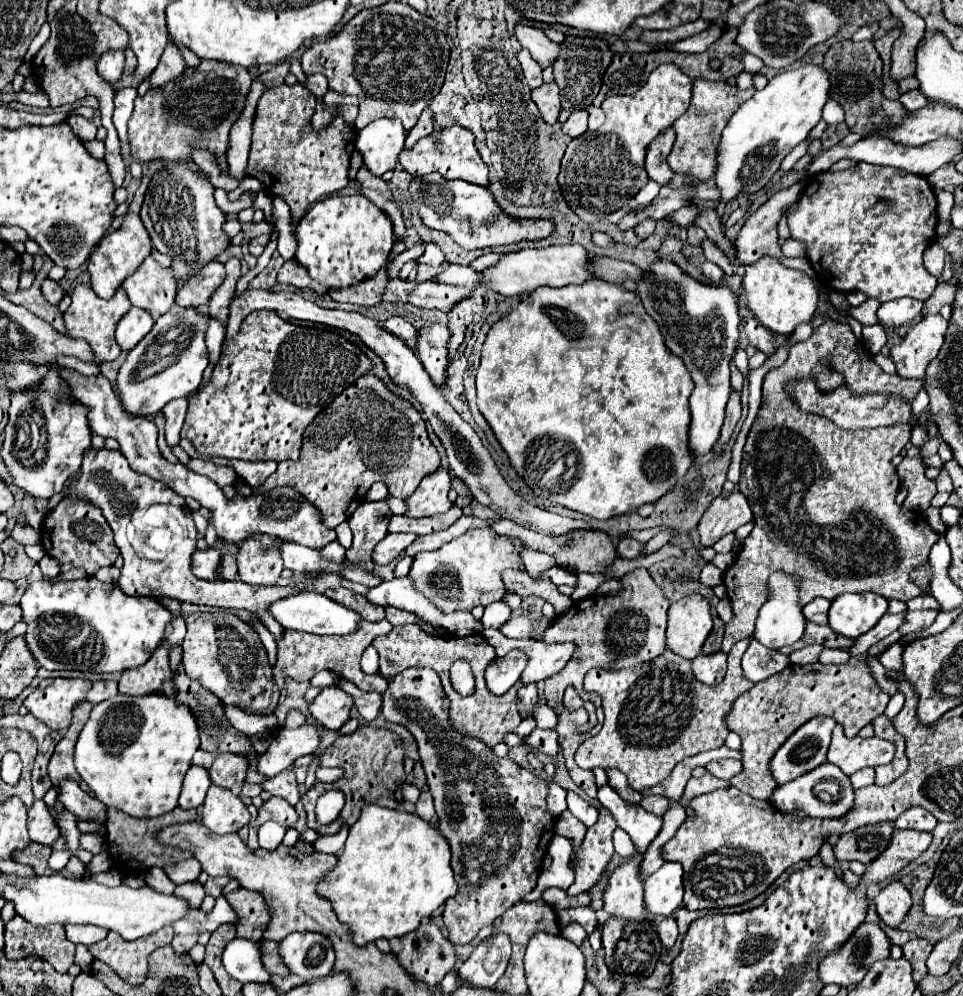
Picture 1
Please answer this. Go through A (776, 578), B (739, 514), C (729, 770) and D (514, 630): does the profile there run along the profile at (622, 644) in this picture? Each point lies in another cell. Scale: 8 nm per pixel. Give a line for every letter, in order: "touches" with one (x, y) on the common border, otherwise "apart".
A: apart
B: apart
C: apart
D: touches (548, 627)

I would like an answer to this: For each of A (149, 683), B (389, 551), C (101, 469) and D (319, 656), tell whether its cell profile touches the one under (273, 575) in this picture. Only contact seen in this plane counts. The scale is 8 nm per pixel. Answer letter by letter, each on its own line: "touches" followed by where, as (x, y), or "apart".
A: apart
B: apart
C: touches (254, 584)
D: apart

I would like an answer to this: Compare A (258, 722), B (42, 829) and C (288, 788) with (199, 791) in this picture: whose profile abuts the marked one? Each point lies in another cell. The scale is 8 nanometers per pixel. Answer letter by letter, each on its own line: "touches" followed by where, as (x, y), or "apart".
A: apart
B: apart
C: apart

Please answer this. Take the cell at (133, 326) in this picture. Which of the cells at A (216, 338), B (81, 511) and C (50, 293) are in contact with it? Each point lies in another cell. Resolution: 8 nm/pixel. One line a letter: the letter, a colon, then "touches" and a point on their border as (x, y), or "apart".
A: apart
B: apart
C: apart

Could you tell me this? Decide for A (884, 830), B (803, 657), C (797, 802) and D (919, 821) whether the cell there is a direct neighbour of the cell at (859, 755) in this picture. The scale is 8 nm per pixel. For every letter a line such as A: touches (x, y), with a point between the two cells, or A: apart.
A: apart
B: apart
C: touches (838, 767)
D: apart

